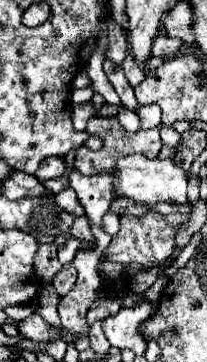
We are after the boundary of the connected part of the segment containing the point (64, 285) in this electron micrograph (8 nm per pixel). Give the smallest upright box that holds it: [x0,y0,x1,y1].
[53,263,75,297]

